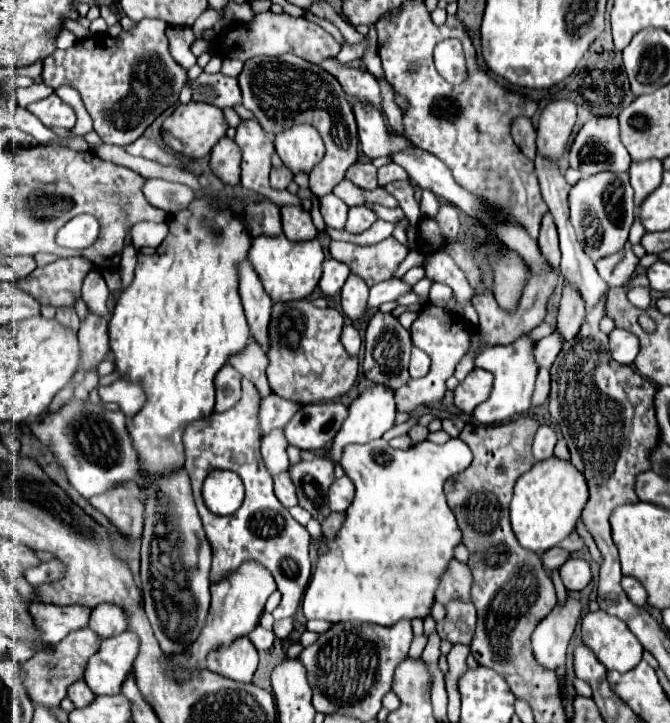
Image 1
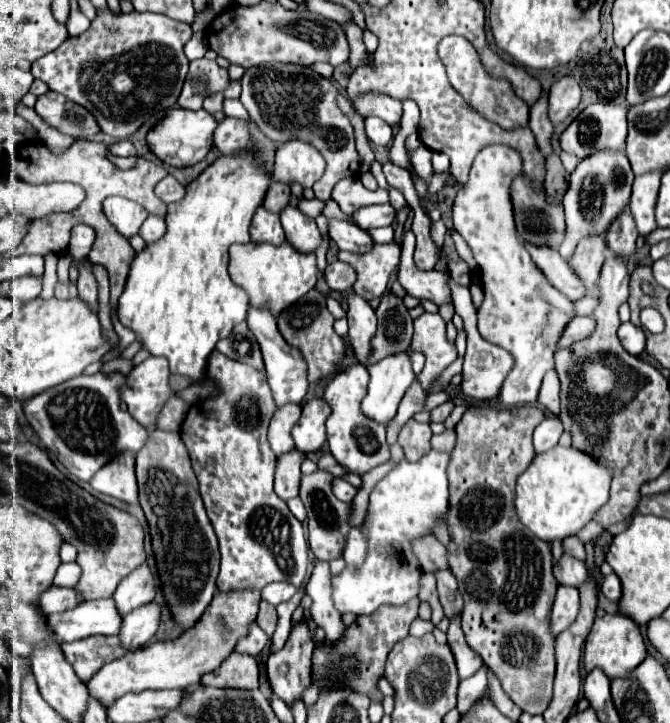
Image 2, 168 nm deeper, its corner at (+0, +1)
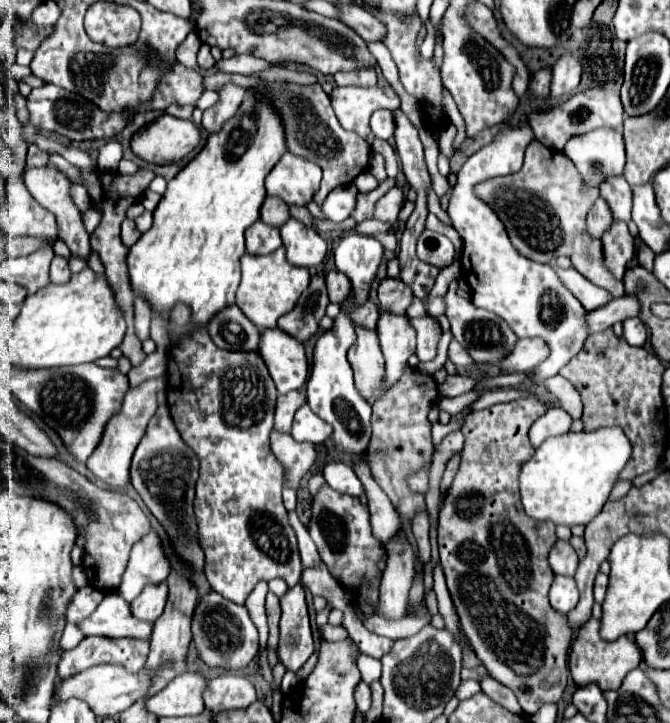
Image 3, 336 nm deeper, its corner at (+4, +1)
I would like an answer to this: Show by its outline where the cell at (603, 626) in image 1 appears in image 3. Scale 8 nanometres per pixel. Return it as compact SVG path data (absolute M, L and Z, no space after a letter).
M594 617L586 625L582 625L582 629L578 631L578 635L572 643L570 661L568 661L570 673L572 673L572 679L576 681L576 685L588 685L594 681L604 691L620 687L624 677L632 669L636 669L640 663L642 663L642 653L640 653L638 645L628 635L622 635L616 641L604 641L600 637L600 621Z

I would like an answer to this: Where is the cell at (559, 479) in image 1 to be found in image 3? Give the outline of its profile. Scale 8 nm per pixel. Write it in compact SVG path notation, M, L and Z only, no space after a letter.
M602 427L592 433L568 431L564 435L546 439L536 449L534 457L522 465L522 471L520 471L520 499L522 499L524 511L528 513L530 519L552 521L554 525L574 527L574 525L590 523L608 501L608 495L618 479L618 473L622 471L622 467L630 457L630 451L632 451L630 441L624 435L624 431L620 431L620 427Z

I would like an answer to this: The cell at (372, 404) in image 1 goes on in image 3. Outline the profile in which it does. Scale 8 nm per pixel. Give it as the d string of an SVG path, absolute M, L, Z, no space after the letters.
M382 311L382 315L380 315L376 331L378 331L380 347L382 347L384 359L386 359L384 383L382 383L380 391L376 391L376 399L380 399L402 377L404 367L416 349L416 333L410 327L410 319L406 315L396 317L386 311Z

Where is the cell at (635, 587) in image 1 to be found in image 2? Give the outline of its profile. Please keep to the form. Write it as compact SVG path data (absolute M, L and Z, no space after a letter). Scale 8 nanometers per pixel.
M610 573L610 575L606 575L604 577L604 583L600 585L600 591L602 591L602 595L608 599L608 601L618 601L620 599L620 595L622 595L622 587L620 587L620 579L614 575L614 573Z

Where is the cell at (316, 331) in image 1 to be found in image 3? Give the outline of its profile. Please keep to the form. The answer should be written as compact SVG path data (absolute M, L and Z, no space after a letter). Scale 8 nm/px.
M314 275L310 287L300 295L296 307L278 319L278 327L300 343L306 343L318 333L318 323L326 315L328 303L330 299L324 277Z

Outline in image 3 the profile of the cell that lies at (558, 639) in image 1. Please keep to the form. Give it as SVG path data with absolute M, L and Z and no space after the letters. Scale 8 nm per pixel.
M556 575L554 577L554 583L550 587L550 605L566 615L568 611L572 611L578 603L578 589L576 589L576 583L572 577L562 577L562 575Z

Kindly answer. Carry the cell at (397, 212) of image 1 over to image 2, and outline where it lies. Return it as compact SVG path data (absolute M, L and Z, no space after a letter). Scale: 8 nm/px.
M408 229L404 233L404 241L402 241L402 261L400 261L400 269L396 273L398 281L408 291L408 295L434 301L438 307L444 303L452 303L448 271L420 271L420 269L416 269L413 259L415 246L415 236Z

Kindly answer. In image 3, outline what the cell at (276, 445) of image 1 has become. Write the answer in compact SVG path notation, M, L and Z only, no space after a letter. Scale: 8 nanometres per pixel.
M290 391L286 395L278 397L276 403L276 421L274 421L274 429L276 431L286 431L290 433L290 425L294 419L294 413L298 407L302 407L306 403L306 393L304 391Z

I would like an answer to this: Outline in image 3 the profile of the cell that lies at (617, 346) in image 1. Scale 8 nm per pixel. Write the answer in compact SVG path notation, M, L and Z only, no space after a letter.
M636 317L626 319L624 321L624 339L634 347L642 347L646 341L646 325Z

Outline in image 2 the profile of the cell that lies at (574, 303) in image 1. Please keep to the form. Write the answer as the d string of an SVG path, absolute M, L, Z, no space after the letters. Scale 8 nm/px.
M588 235L584 237L578 247L574 257L568 261L568 265L584 279L586 287L592 289L598 281L602 263L608 255L608 247L606 247L606 235Z

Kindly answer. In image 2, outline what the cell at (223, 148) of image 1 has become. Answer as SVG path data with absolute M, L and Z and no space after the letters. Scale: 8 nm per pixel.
M224 117L224 121L220 121L214 131L214 145L224 155L232 155L232 151L240 151L242 147L248 145L248 141L250 141L248 121L244 119Z

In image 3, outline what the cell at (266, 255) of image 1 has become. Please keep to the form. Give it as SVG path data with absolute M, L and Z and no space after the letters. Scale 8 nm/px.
M284 247L268 253L268 255L242 255L242 281L236 291L236 305L244 311L244 315L258 327L276 327L276 321L280 315L292 311L296 305L296 299L302 295L302 291L310 283L310 273L306 267L290 265L286 259Z

